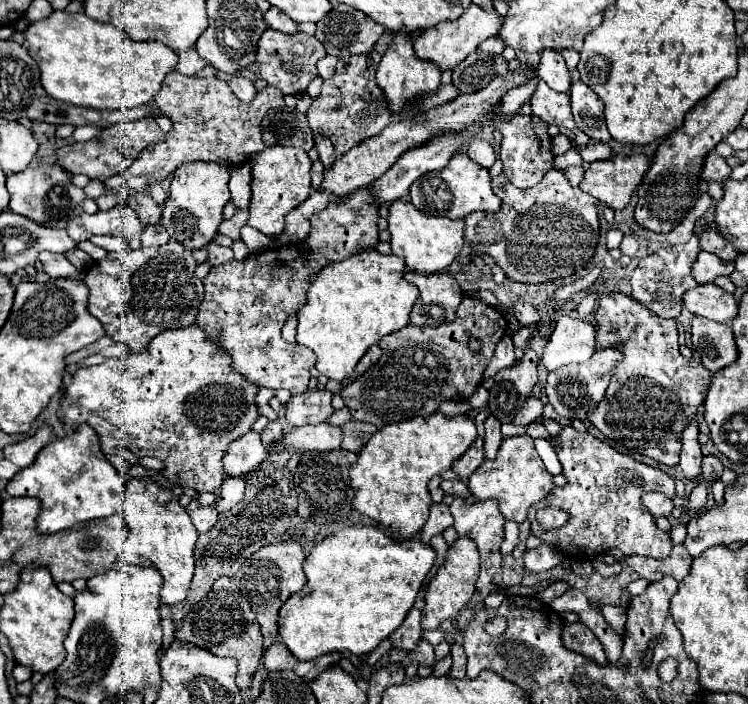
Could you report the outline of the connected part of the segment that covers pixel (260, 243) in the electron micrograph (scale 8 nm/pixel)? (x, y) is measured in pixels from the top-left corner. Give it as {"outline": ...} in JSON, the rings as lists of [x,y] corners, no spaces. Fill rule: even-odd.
{"outline":[[[248,225],[241,228],[241,239],[247,243],[247,247],[251,249],[251,253],[259,253],[259,251],[267,249],[269,243],[271,243],[269,237],[265,237],[263,233],[259,233],[259,231]]]}

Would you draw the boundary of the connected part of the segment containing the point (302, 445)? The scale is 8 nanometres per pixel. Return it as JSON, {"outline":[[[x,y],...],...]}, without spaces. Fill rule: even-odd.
{"outline":[[[319,423],[317,427],[293,427],[281,437],[285,447],[299,451],[331,451],[339,449],[343,441],[343,431],[331,423]]]}

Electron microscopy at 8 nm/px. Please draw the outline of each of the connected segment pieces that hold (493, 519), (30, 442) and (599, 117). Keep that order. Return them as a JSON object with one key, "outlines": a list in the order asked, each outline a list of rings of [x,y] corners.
{"outlines":[[[[455,497],[453,503],[449,505],[449,511],[455,519],[453,527],[461,537],[469,537],[471,541],[475,541],[479,555],[481,555],[481,575],[479,575],[479,583],[477,589],[487,587],[493,583],[495,575],[499,575],[501,571],[501,563],[503,563],[503,555],[499,551],[501,543],[503,543],[503,525],[505,525],[505,517],[501,515],[497,503],[491,501],[477,501],[477,503],[465,503],[461,497]]],[[[43,423],[35,435],[31,435],[29,439],[21,441],[21,443],[15,443],[15,445],[7,445],[3,449],[5,453],[5,459],[13,461],[17,467],[27,467],[35,461],[37,453],[51,441],[53,437],[53,431],[51,431],[51,425],[49,423]]],[[[583,81],[571,83],[571,107],[575,123],[581,131],[591,137],[591,143],[607,143],[611,139],[605,117],[603,117],[603,103],[595,93],[583,85]]]]}

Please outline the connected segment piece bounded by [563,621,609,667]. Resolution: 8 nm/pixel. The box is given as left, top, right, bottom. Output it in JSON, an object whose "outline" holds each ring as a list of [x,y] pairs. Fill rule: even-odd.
{"outline":[[[571,623],[563,627],[563,645],[575,653],[585,655],[587,659],[593,659],[597,665],[607,665],[607,657],[603,653],[603,645],[599,639],[587,629],[583,623]]]}

